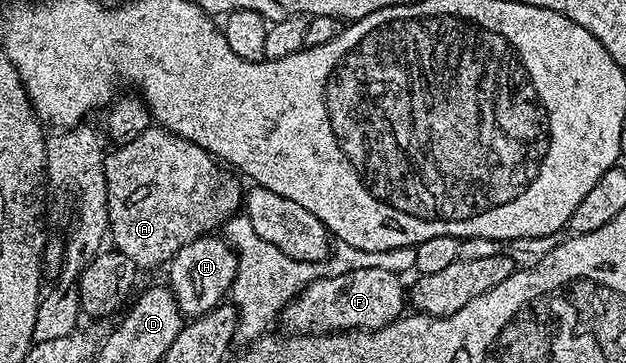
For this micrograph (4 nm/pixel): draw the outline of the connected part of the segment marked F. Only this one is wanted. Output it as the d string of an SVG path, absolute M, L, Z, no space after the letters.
M362 268L357 271L344 272L340 275L317 279L309 284L300 294L292 299L281 313L281 322L288 326L292 335L297 334L330 334L348 330L380 330L391 322L404 317L405 306L404 279L393 272L380 268Z

